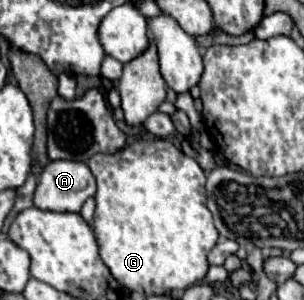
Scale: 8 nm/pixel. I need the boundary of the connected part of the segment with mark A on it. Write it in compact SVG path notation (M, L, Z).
M50 161L44 171L38 177L36 193L34 193L34 205L38 209L46 211L74 211L78 213L82 209L82 203L96 193L96 181L92 171L82 161Z

